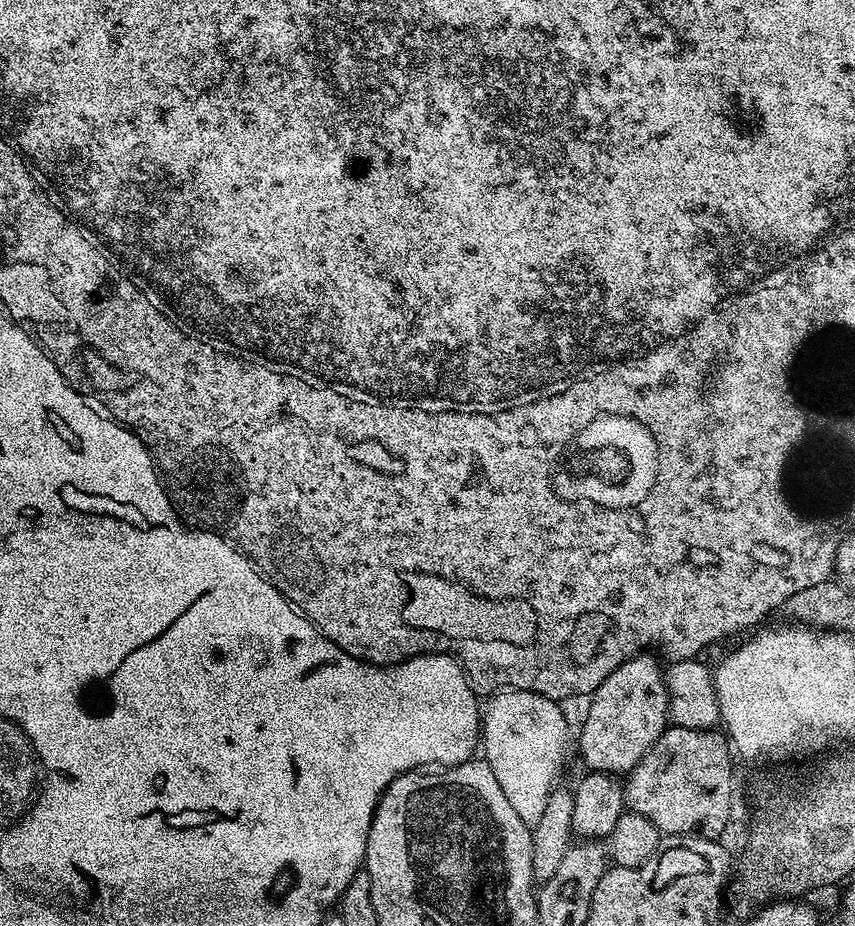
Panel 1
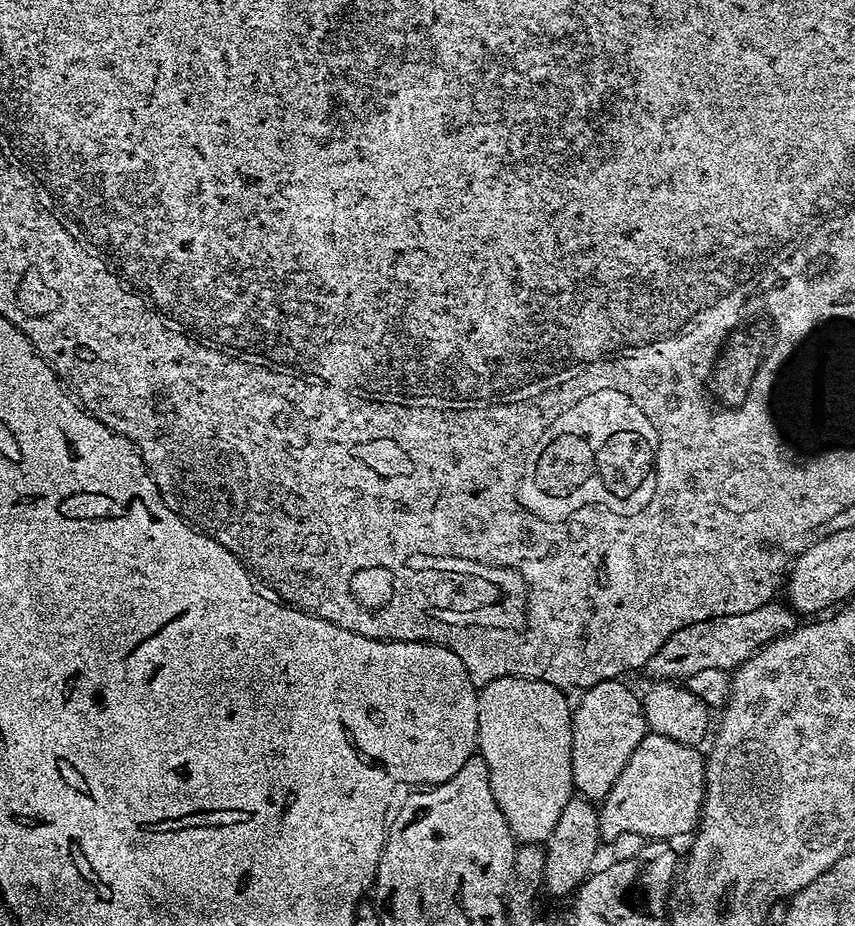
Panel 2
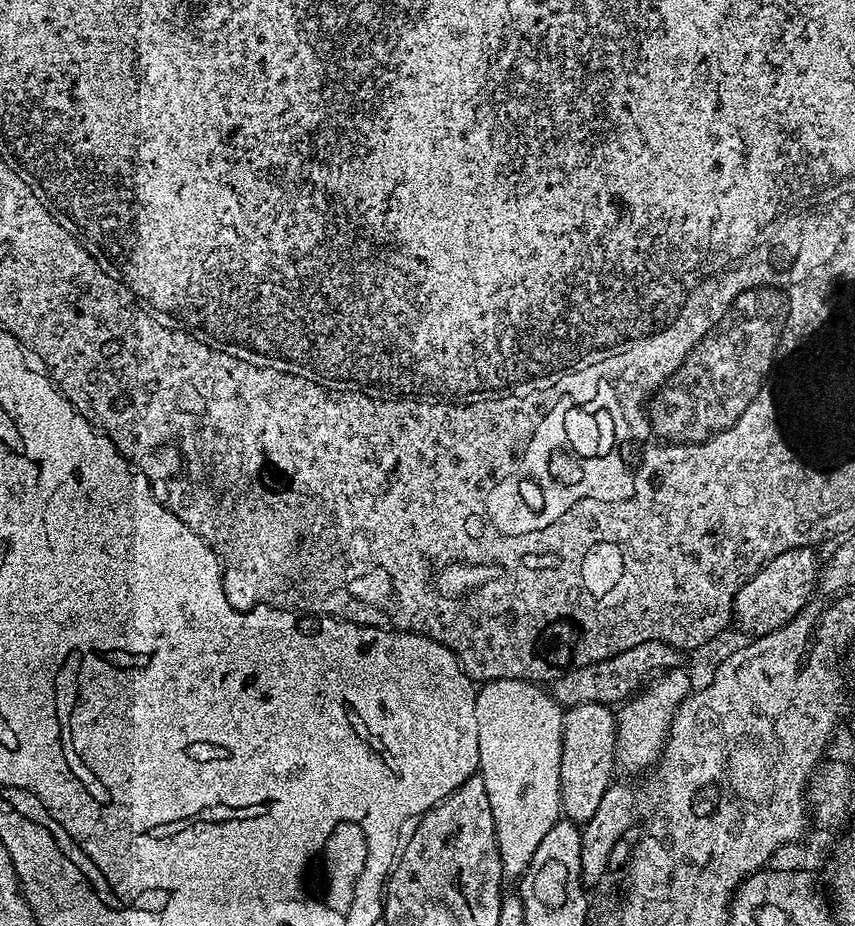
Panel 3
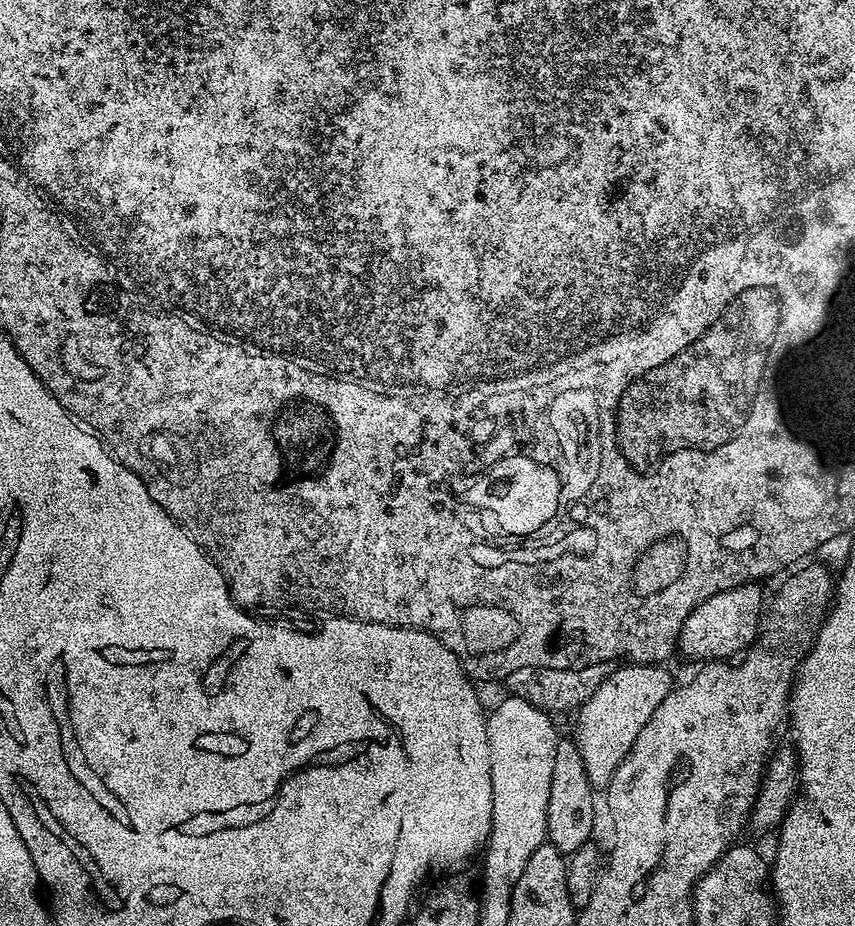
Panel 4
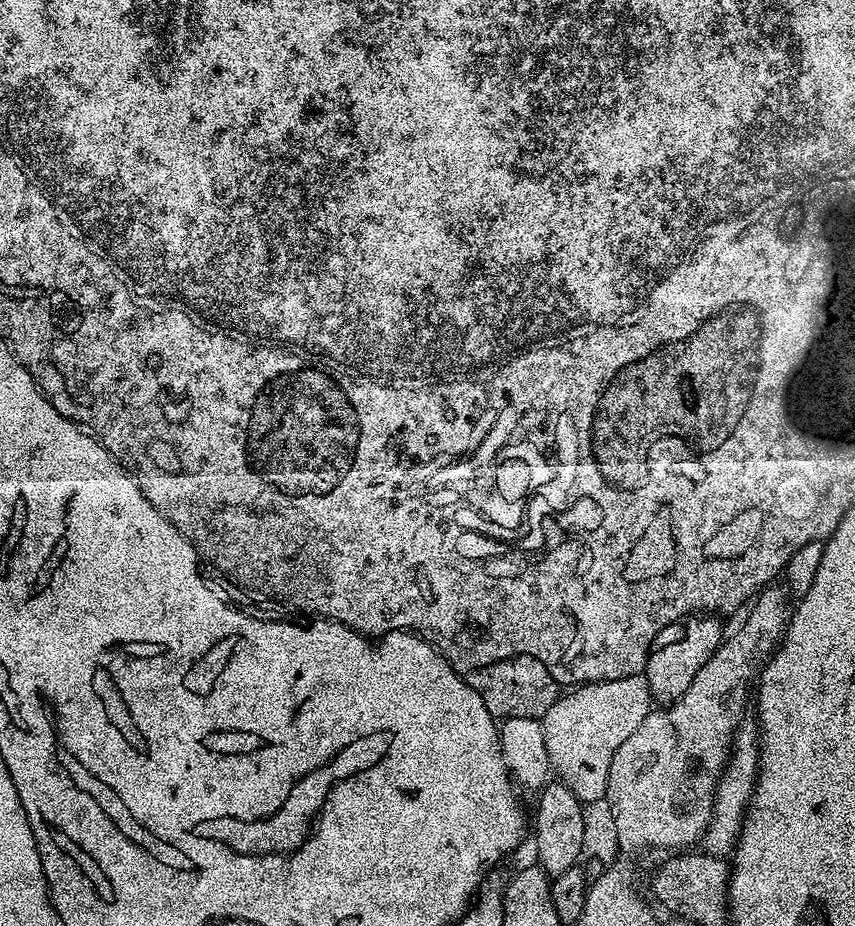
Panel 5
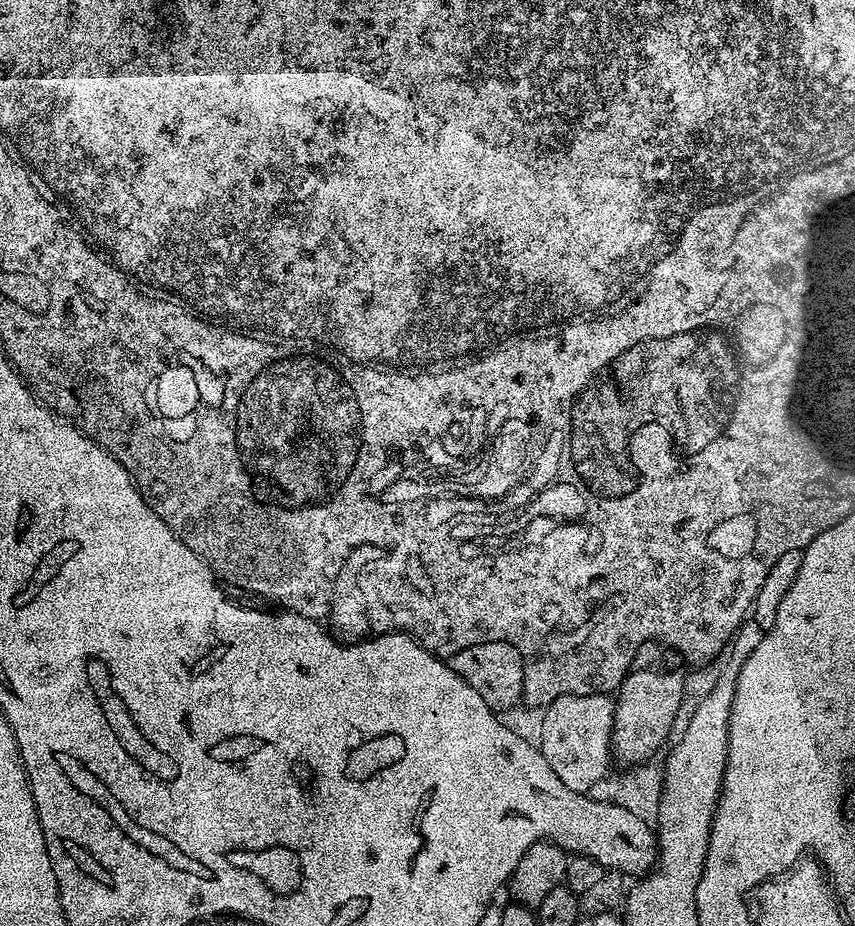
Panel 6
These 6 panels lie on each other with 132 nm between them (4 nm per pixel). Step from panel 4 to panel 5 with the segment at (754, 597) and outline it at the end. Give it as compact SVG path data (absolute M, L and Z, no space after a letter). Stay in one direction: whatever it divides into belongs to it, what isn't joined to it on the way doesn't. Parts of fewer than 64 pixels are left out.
M704 614L693 615L683 625L683 627L685 626L684 633L677 640L672 640L669 644L664 645L661 643L648 653L648 661L642 674L648 680L653 701L659 702L661 705L672 704L678 698L682 698L682 694L686 694L686 690L694 682L694 674L698 674L698 670L702 670L702 666L706 666L708 659L720 649L722 641L725 639L726 632L720 629L720 624L716 621L719 619L715 615L700 615Z

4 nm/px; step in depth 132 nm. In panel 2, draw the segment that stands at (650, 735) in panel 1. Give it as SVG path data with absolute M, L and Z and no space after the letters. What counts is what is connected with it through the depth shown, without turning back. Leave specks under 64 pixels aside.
M623 679L598 682L592 688L583 689L580 701L572 708L572 787L586 800L602 802L606 794L618 782L618 774L630 762L630 754L638 750L638 742L648 735L650 729L644 717L644 705L639 695L635 696L624 685Z

